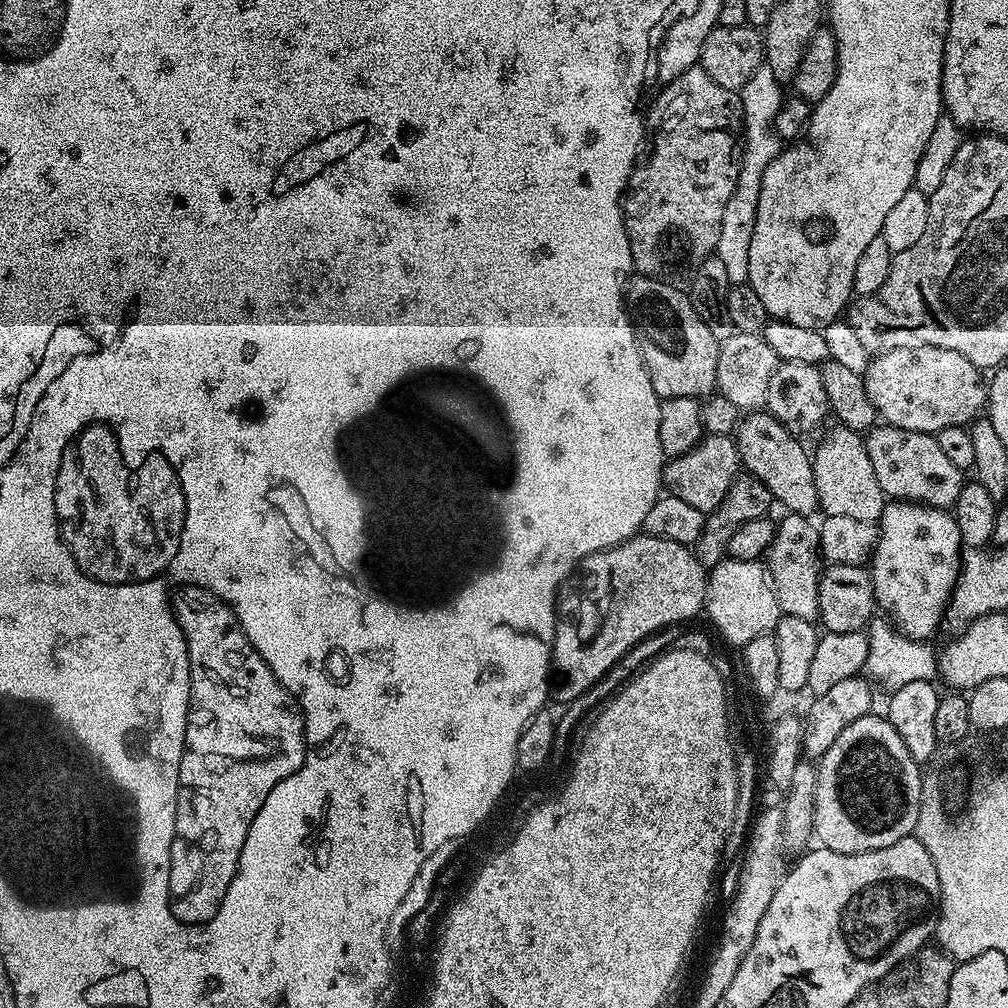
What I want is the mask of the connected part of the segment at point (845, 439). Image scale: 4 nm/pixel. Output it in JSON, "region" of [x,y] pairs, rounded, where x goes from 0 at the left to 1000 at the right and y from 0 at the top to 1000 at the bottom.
{"region":[[[828,423],[813,437],[805,449],[808,486],[812,486],[812,504],[817,512],[838,512],[852,516],[872,517],[879,493],[867,474],[863,450],[859,450],[857,433],[836,423]]]}

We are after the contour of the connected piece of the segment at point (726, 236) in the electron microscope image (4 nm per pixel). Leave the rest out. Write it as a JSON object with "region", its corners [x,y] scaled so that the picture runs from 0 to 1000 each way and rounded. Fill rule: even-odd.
{"region":[[[755,65],[732,89],[736,116],[734,176],[724,200],[720,200],[720,209],[716,211],[716,232],[712,232],[712,244],[708,251],[720,267],[723,283],[737,282],[742,277],[744,235],[748,233],[748,216],[752,208],[752,188],[756,188],[756,173],[776,149],[776,140],[768,126],[772,109],[780,98],[779,92],[774,92],[774,87],[776,81],[768,73],[768,69]]]}

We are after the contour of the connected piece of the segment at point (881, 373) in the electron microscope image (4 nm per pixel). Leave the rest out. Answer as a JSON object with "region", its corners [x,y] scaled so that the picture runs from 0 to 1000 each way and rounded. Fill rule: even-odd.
{"region":[[[931,343],[910,345],[885,345],[881,349],[866,352],[857,368],[857,383],[870,414],[878,421],[886,421],[895,427],[924,429],[938,427],[938,423],[960,423],[977,408],[980,399],[978,377],[973,366],[964,362],[954,351],[946,347],[935,347]]]}

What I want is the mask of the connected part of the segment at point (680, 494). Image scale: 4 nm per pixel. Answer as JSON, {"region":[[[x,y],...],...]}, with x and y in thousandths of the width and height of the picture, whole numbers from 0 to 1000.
{"region":[[[699,432],[690,443],[681,450],[666,453],[659,462],[658,483],[677,498],[685,498],[692,507],[699,510],[713,502],[731,472],[735,471],[734,448],[726,433]]]}

